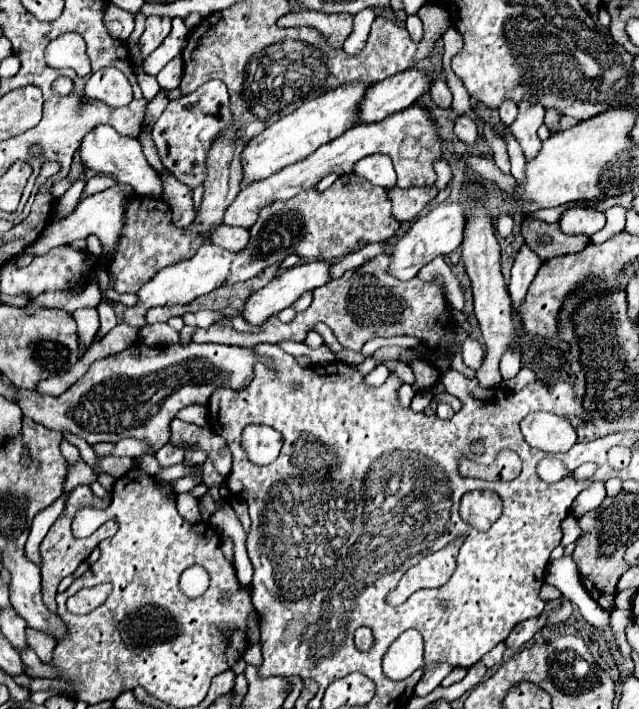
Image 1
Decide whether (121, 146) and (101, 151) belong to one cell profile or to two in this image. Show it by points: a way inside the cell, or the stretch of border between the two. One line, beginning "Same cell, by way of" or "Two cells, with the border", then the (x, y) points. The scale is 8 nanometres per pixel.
Same cell, by way of (111, 149)

